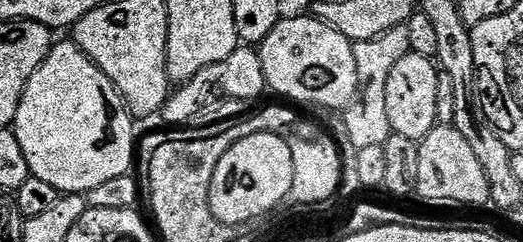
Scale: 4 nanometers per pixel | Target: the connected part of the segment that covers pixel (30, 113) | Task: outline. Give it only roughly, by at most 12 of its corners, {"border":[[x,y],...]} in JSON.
{"border":[[76,42],[18,104],[33,156],[101,179],[134,161],[131,98]]}

